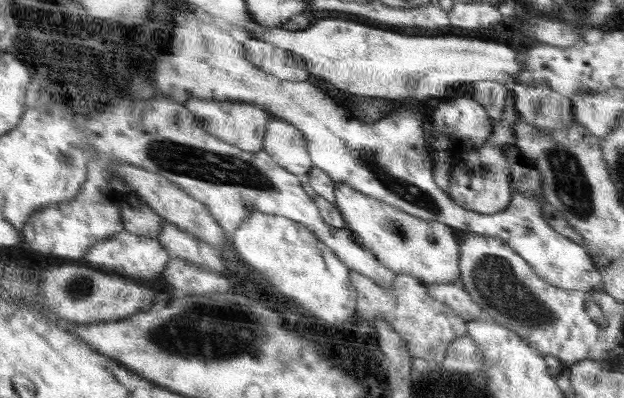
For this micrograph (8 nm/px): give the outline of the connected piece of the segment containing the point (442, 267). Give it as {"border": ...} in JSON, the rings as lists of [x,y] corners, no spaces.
{"border":[[[334,183],[335,205],[345,225],[384,267],[396,274],[407,273],[424,283],[460,283],[460,246],[454,230],[436,221],[412,217],[344,183]]]}

